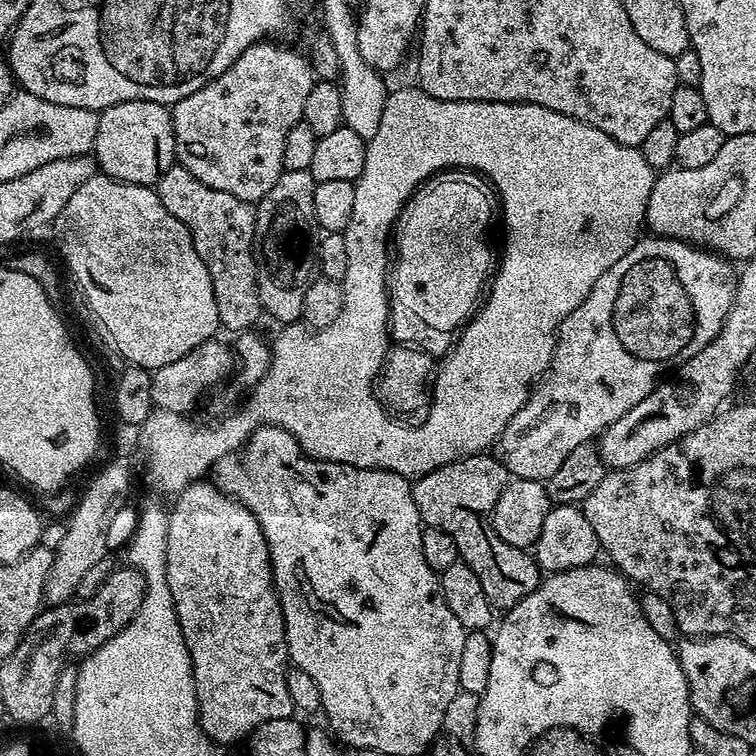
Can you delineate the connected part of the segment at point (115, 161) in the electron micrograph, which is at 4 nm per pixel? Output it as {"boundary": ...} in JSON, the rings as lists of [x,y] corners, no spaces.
{"boundary":[[[127,100],[100,112],[94,159],[99,171],[121,184],[155,185],[160,175],[177,163],[172,113],[153,100]]]}

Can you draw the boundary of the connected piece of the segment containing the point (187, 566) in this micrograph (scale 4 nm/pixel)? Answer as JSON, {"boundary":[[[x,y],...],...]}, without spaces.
{"boundary":[[[201,478],[194,484],[181,488],[175,497],[176,505],[171,506],[168,513],[168,545],[166,546],[166,582],[170,582],[170,594],[174,598],[174,610],[178,614],[180,629],[186,642],[186,650],[192,663],[192,677],[196,691],[196,709],[200,712],[200,728],[208,735],[213,745],[232,744],[236,739],[247,737],[262,722],[270,722],[278,718],[289,718],[294,709],[290,702],[290,690],[286,690],[286,674],[290,667],[288,659],[288,643],[284,633],[284,619],[280,609],[280,599],[276,593],[276,583],[272,581],[272,563],[268,553],[268,543],[262,534],[262,526],[258,526],[258,518],[246,506],[242,506],[235,498],[225,494],[215,483]]]}

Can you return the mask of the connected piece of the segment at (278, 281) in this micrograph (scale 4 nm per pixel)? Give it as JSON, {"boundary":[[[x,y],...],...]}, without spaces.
{"boundary":[[[294,170],[281,172],[278,182],[255,205],[256,225],[252,249],[256,251],[256,285],[260,295],[260,307],[277,320],[277,325],[287,326],[299,321],[303,314],[303,300],[317,271],[314,255],[314,190],[317,182],[311,172]]]}

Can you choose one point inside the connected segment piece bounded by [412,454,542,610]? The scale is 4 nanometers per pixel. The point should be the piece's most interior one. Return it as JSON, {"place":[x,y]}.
{"place":[458,498]}

